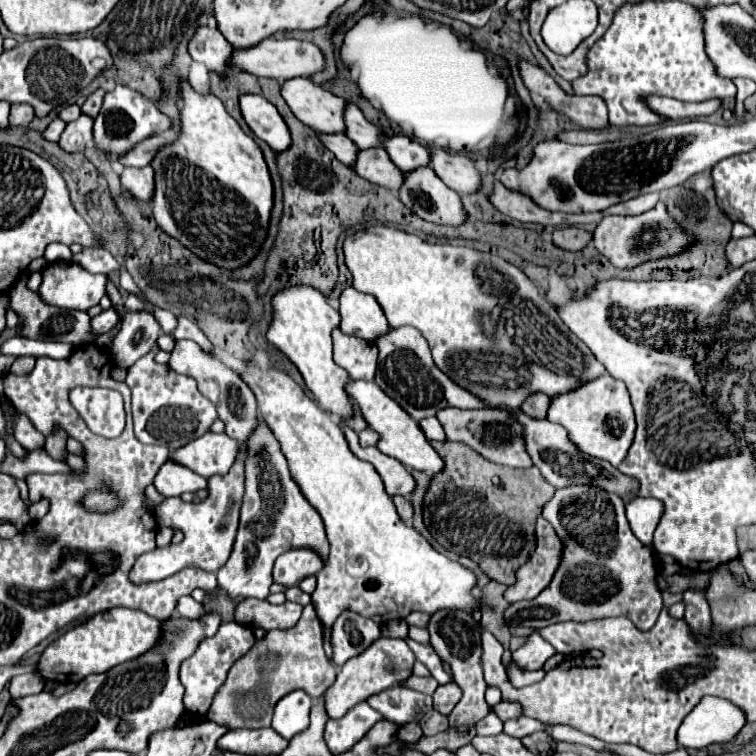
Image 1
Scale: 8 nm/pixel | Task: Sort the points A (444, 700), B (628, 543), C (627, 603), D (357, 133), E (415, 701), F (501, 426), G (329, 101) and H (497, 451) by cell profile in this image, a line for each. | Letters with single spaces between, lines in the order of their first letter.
A
B C
D
E
F H
G

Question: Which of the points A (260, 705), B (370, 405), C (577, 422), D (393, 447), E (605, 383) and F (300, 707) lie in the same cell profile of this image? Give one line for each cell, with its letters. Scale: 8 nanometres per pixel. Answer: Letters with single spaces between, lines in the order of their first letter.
A
B D
C E
F

